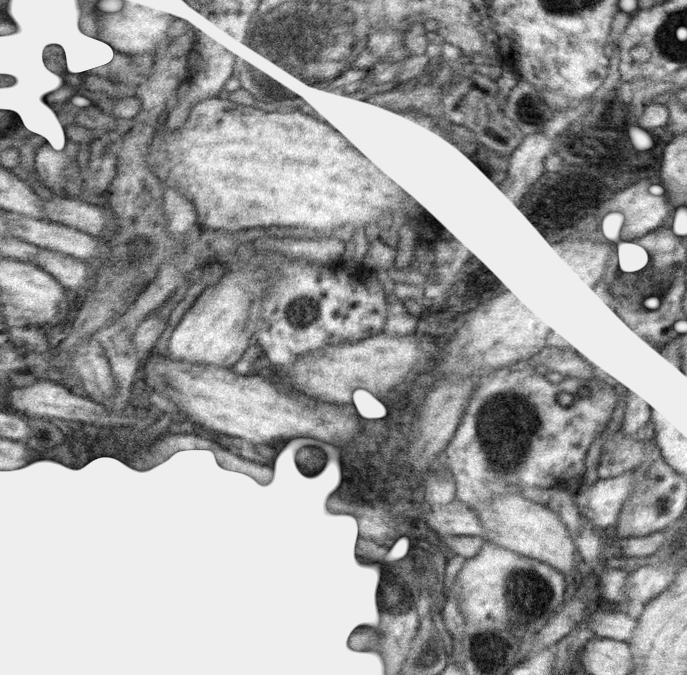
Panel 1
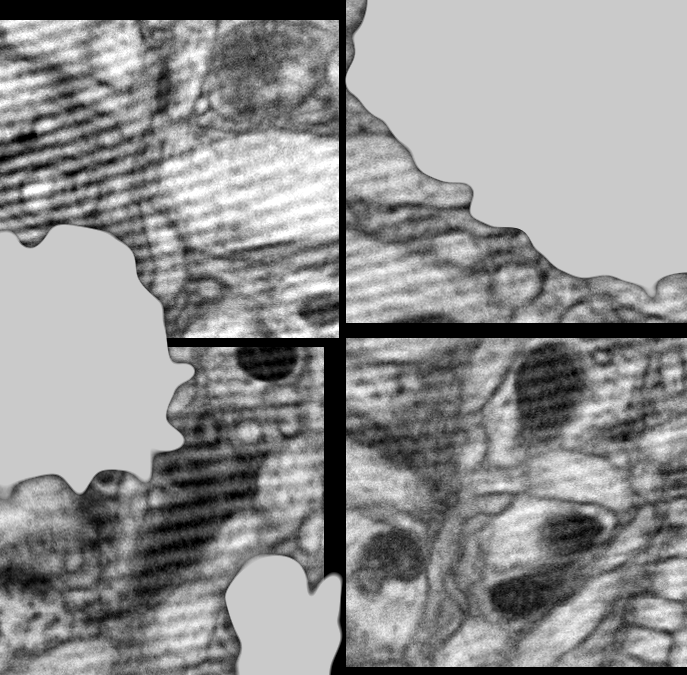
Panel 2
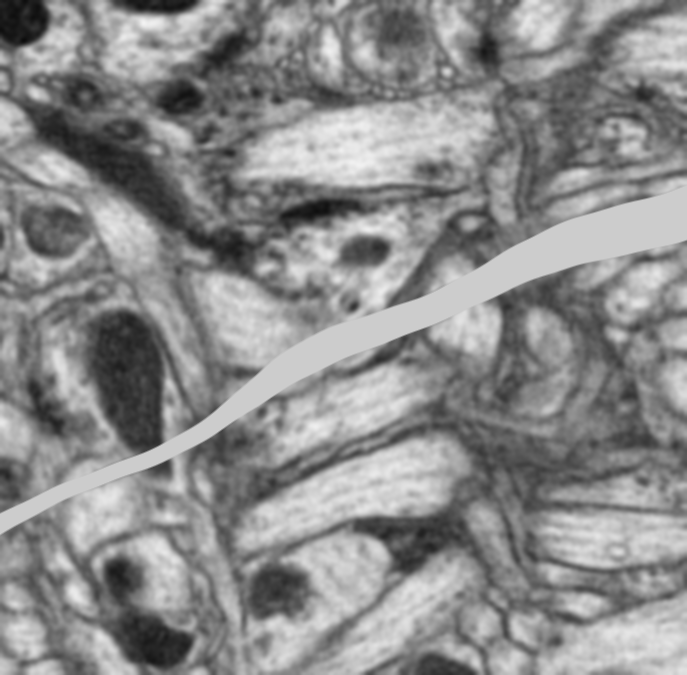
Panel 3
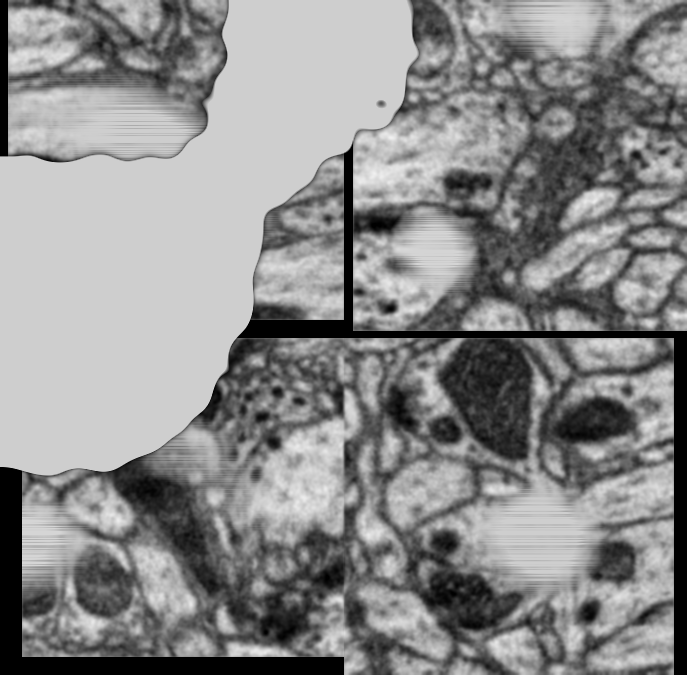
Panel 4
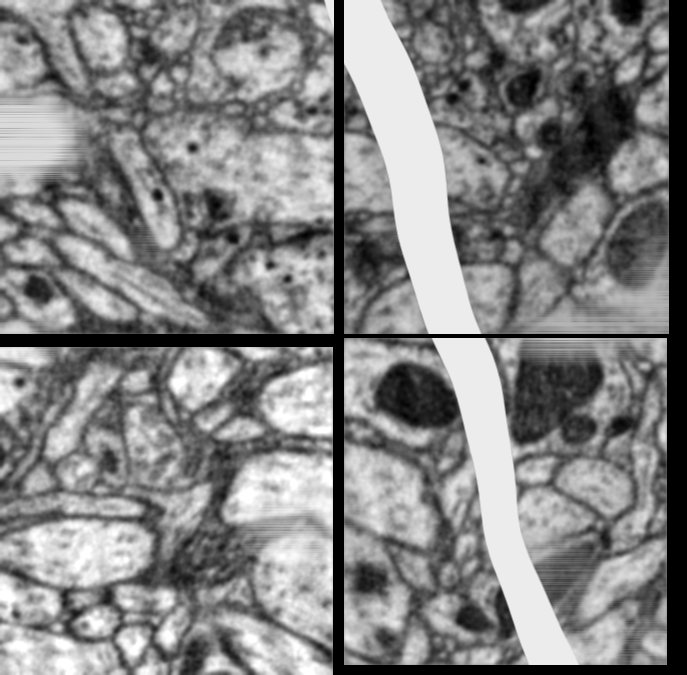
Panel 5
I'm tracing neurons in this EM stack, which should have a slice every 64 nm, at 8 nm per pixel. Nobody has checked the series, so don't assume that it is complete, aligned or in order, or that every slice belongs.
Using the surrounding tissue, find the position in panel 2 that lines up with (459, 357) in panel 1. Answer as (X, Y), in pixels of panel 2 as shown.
(138, 662)

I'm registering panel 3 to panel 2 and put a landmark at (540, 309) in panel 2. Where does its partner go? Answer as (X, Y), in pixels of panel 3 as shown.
(508, 652)

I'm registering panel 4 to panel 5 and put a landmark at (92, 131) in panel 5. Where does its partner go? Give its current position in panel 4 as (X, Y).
(575, 123)

